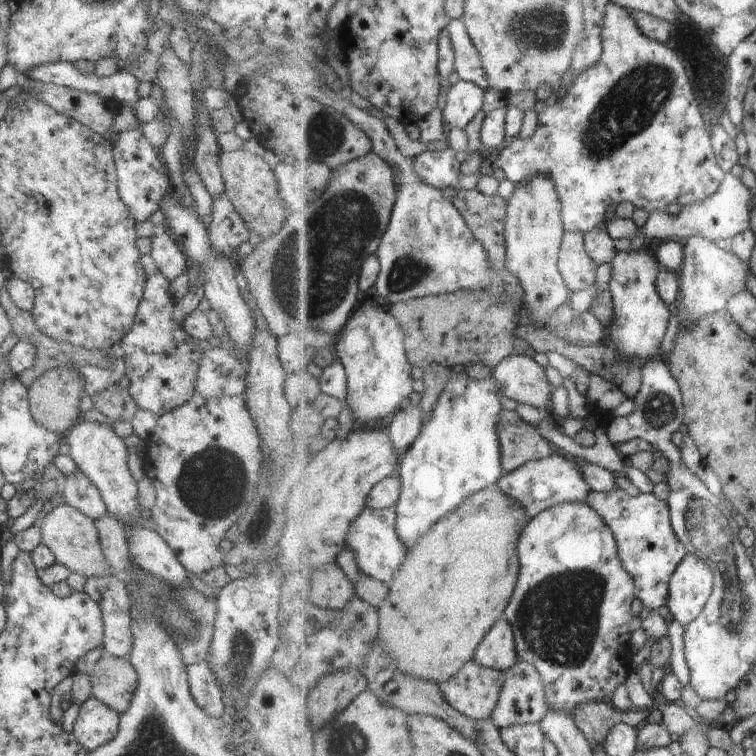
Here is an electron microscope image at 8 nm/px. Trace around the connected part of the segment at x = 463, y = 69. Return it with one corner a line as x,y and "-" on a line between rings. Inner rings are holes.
453,18
447,30
451,35
455,52
455,70
460,78
478,84
484,90
490,87
490,80
483,66
483,58
468,32
465,19

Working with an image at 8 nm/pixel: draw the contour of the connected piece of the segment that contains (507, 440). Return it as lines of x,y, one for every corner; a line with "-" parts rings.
518,408
504,409
498,430
506,473
515,472
532,460
550,458
556,452
551,442
520,414

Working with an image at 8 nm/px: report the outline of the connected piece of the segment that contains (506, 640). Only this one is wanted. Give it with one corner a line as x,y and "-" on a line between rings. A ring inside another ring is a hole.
504,618
492,634
488,634
488,642
480,646
480,654
476,661
482,666
496,670
508,671
521,660
516,646
516,635
512,623

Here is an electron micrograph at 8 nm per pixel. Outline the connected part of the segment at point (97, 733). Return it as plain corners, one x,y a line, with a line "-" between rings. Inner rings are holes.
90,696
80,705
72,736
89,753
108,744
116,736
119,718
120,715
110,710
104,702

